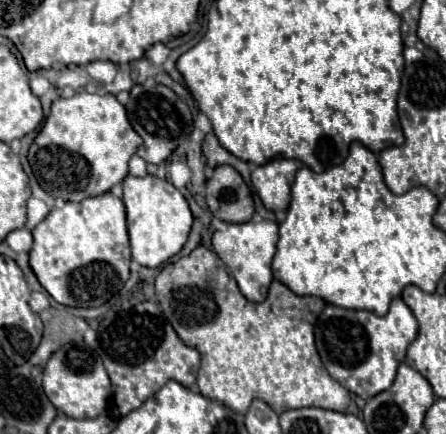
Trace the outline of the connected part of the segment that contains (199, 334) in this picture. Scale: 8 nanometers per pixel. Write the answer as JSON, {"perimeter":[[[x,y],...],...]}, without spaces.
{"perimeter":[[[197,247],[179,261],[167,263],[155,279],[155,293],[177,335],[185,345],[197,349],[201,355],[201,367],[197,373],[201,395],[215,399],[237,413],[245,413],[255,397],[269,403],[269,407],[277,413],[301,407],[321,407],[333,411],[347,409],[349,391],[325,371],[315,349],[313,323],[325,307],[323,299],[293,295],[293,291],[289,291],[283,283],[273,281],[263,303],[247,301],[235,279],[229,275],[225,263],[207,247]]]}

